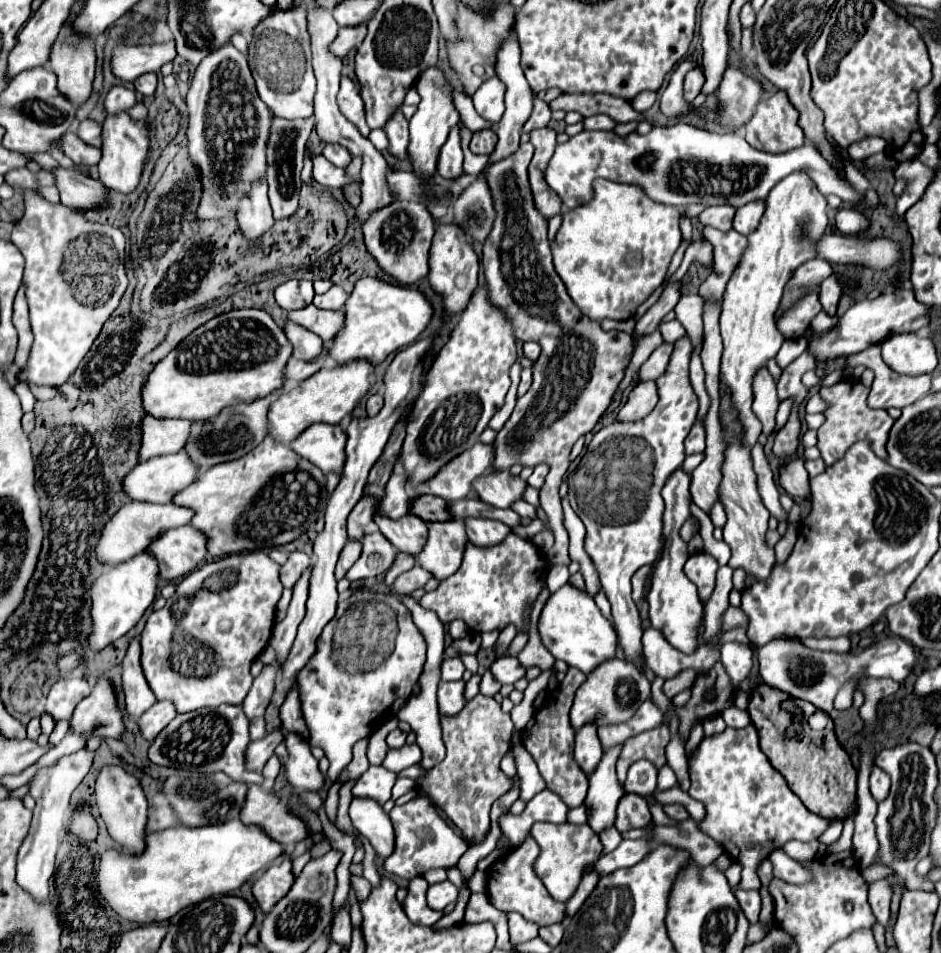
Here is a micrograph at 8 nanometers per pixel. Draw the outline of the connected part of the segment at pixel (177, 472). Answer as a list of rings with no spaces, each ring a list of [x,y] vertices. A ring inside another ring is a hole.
[[[168,454],[168,456],[156,456],[152,460],[136,464],[124,478],[122,478],[122,492],[128,496],[128,500],[136,502],[152,502],[152,504],[168,504],[176,492],[190,486],[196,480],[196,464],[184,454]]]

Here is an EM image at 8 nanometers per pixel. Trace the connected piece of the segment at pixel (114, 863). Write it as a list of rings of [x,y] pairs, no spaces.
[[[238,818],[228,820],[224,824],[212,824],[200,828],[188,828],[188,826],[166,828],[164,832],[146,834],[144,844],[146,848],[142,854],[122,854],[114,848],[106,850],[100,856],[98,868],[94,872],[94,888],[100,900],[108,908],[112,908],[120,918],[138,924],[152,924],[152,922],[160,924],[186,906],[198,904],[210,896],[222,896],[234,892],[260,868],[276,862],[278,856],[284,852],[282,844],[274,842],[256,826],[244,826]]]

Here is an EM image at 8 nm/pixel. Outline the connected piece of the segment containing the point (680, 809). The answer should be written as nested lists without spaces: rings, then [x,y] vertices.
[[[668,804],[668,806],[664,806],[664,814],[668,818],[672,818],[672,820],[686,820],[690,816],[682,804]]]

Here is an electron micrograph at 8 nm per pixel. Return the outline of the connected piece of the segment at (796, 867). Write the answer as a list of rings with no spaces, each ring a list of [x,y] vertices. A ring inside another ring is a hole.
[[[784,850],[772,852],[772,856],[768,860],[774,866],[774,876],[776,878],[782,878],[782,880],[786,880],[790,884],[802,884],[804,880],[806,882],[810,880],[810,874],[796,860],[792,860],[790,856],[786,856]]]

